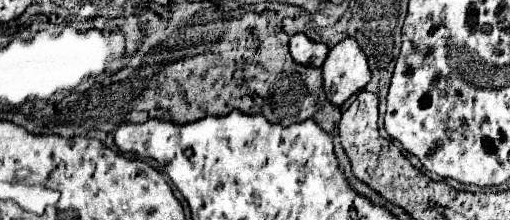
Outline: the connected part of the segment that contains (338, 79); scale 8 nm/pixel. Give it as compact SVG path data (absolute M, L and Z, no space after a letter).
M355 37L339 41L323 63L323 87L333 105L343 105L371 81L367 55Z

